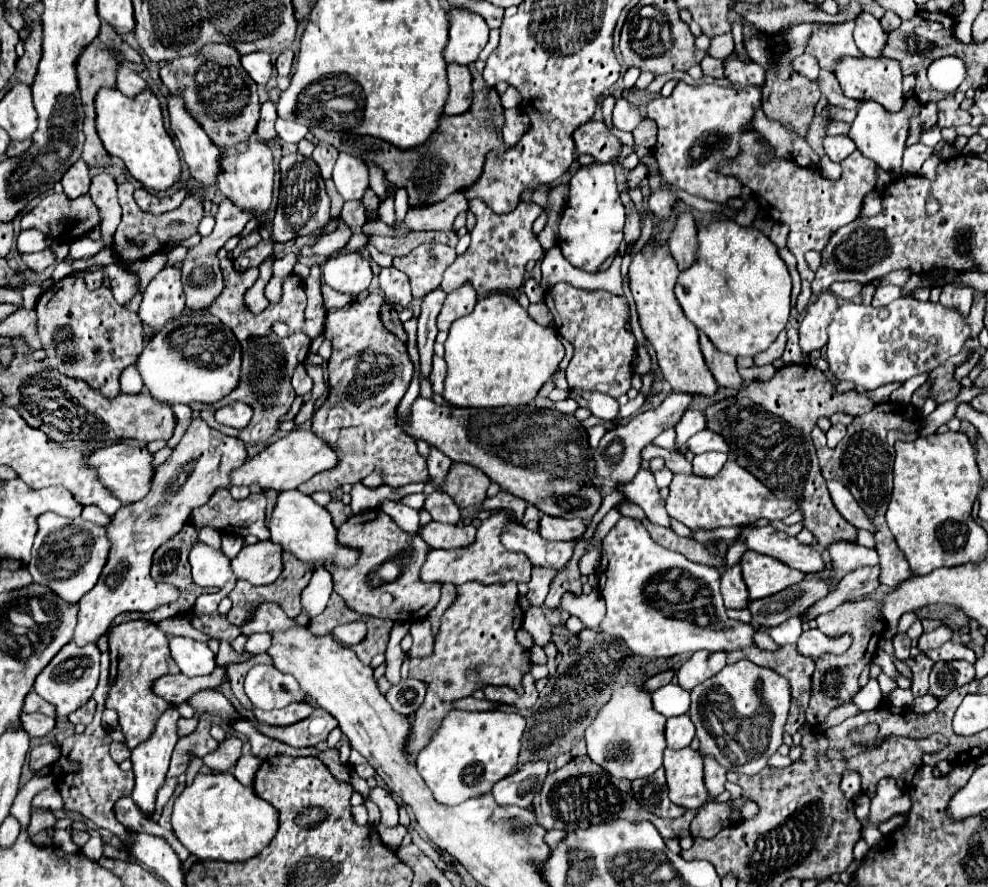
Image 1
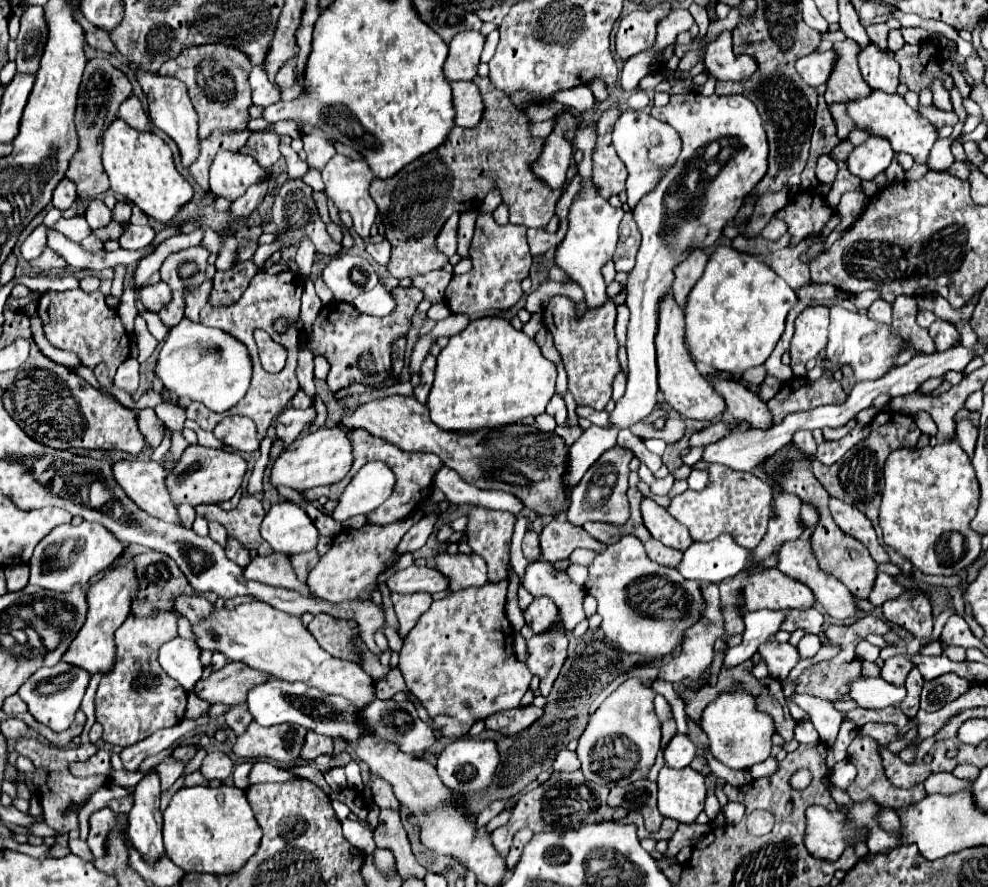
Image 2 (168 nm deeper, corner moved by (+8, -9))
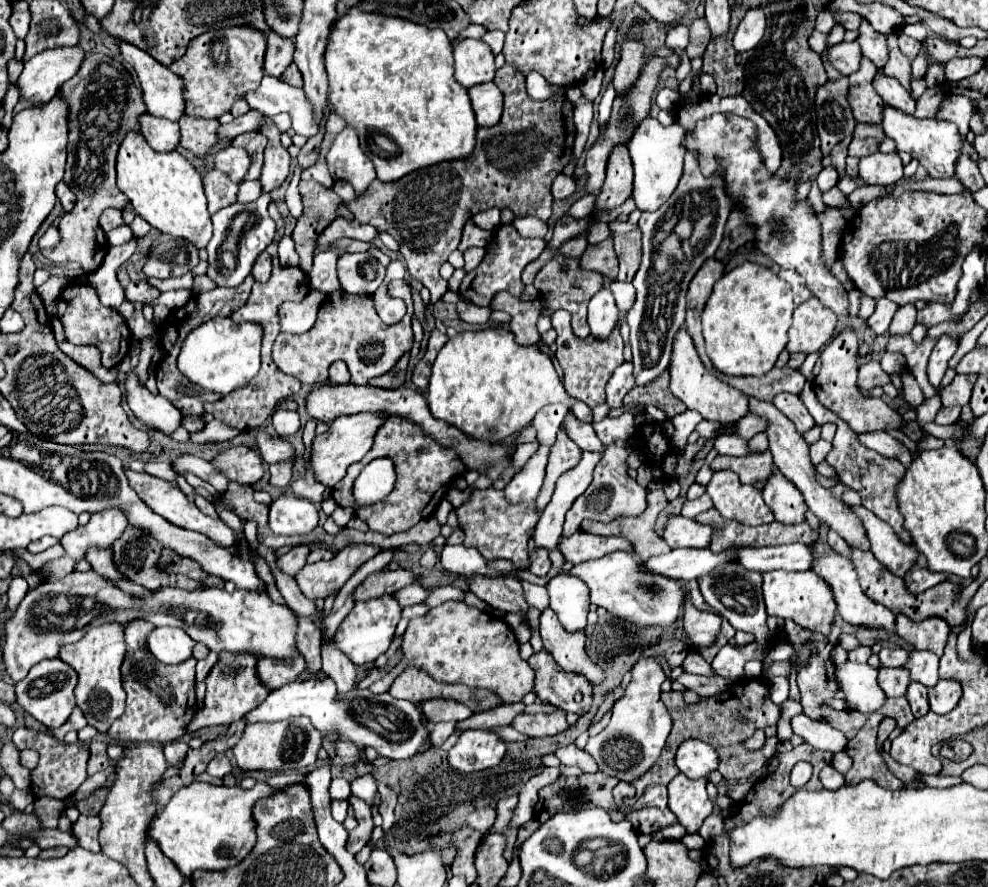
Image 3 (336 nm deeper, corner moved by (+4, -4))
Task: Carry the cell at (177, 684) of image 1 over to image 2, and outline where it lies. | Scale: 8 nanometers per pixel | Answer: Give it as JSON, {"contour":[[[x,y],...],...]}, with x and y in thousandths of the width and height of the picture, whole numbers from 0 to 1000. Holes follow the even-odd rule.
{"contour":[[[230,747],[226,754],[216,756],[214,763],[201,766],[195,781],[214,795],[220,793],[236,795],[236,793],[246,793],[248,781],[264,768],[270,768],[268,759],[250,754],[250,750]]]}

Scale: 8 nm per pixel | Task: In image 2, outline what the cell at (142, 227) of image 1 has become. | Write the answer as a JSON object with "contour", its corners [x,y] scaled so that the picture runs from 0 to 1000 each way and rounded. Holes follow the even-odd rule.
{"contour":[[[118,227],[112,242],[114,242],[114,249],[118,249],[120,254],[129,254],[133,247],[133,231],[127,227]]]}

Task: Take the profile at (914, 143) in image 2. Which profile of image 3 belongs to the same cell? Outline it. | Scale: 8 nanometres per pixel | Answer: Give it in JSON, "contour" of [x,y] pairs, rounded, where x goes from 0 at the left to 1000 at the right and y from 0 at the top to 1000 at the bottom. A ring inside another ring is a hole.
{"contour":[[[896,120],[892,142],[896,151],[908,160],[908,169],[914,169],[922,174],[924,178],[928,178],[942,201],[965,201],[967,198],[967,185],[969,185],[971,174],[975,171],[975,158],[967,140],[956,138],[956,135],[930,135],[926,131],[920,131],[906,122]]]}

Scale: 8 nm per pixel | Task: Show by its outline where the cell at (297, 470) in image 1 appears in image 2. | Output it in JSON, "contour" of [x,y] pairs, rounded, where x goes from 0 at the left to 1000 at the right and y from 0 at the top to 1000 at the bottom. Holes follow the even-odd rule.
{"contour":[[[325,481],[319,488],[313,488],[311,493],[299,495],[290,506],[282,511],[274,526],[272,545],[280,549],[293,549],[299,554],[309,554],[321,547],[335,547],[345,542],[353,529],[355,529],[355,499],[351,495],[351,486],[345,481]]]}

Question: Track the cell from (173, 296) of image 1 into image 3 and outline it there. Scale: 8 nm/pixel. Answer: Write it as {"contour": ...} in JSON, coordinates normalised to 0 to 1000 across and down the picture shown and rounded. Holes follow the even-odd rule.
{"contour":[[[139,316],[139,318],[131,318],[131,322],[127,325],[127,338],[133,343],[151,343],[155,338],[161,336],[161,327],[155,325],[153,320],[149,320],[149,316]]]}

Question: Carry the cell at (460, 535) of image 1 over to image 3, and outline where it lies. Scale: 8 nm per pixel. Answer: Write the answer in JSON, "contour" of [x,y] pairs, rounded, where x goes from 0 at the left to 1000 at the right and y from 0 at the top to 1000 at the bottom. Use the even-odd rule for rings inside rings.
{"contour":[[[479,649],[479,652],[475,652],[475,656],[477,656],[477,665],[479,665],[479,670],[481,670],[483,674],[487,674],[487,676],[493,679],[497,685],[503,685],[503,688],[507,688],[507,690],[511,690],[511,692],[517,692],[517,690],[519,690],[519,692],[527,692],[527,701],[535,706],[535,701],[533,701],[535,681],[533,681],[531,674],[529,674],[529,661],[527,661],[525,654],[521,654],[521,652]]]}

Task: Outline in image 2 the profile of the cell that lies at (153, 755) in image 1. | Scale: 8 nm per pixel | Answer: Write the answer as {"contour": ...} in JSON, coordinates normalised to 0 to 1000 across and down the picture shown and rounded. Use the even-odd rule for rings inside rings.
{"contour":[[[157,867],[149,869],[145,874],[145,878],[137,885],[133,899],[135,899],[135,910],[129,917],[129,946],[133,948],[133,953],[147,966],[147,968],[161,968],[167,962],[165,948],[163,948],[163,930],[165,930],[165,921],[161,914],[161,874]]]}

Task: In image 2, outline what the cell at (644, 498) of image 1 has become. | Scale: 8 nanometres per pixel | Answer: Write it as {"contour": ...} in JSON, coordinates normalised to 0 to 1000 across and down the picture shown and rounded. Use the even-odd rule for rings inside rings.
{"contour":[[[653,558],[649,563],[649,581],[653,587],[653,594],[657,596],[657,601],[667,608],[671,614],[693,621],[701,608],[697,605],[697,599],[691,596],[691,592],[687,592],[669,569],[665,569],[657,558]]]}

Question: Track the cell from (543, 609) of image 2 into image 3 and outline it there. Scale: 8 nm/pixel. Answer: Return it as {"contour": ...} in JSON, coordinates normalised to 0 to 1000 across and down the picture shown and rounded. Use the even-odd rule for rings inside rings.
{"contour":[[[552,688],[548,692],[546,715],[550,719],[552,733],[562,742],[562,746],[572,753],[572,758],[590,760],[596,771],[608,771],[612,767],[612,755],[600,746],[592,733],[592,715],[570,713],[562,690]]]}

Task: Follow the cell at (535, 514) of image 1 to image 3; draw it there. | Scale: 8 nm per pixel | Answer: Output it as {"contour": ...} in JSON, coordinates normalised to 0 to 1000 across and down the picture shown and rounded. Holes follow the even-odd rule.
{"contour":[[[544,620],[544,625],[537,631],[537,640],[535,640],[541,649],[554,649],[558,643],[558,631],[556,631],[556,622],[552,620]]]}

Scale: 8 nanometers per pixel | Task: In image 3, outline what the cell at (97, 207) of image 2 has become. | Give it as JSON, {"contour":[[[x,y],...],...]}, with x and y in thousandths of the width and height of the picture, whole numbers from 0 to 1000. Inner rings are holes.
{"contour":[[[108,234],[104,241],[102,241],[102,257],[106,262],[118,257],[118,255],[124,255],[124,246],[122,246],[122,239],[116,237],[116,234]]]}

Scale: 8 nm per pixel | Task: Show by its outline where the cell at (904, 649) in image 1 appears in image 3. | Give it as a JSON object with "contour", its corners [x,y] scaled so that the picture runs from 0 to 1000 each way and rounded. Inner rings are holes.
{"contour":[[[892,753],[888,762],[888,771],[896,780],[898,787],[916,785],[920,773],[920,758],[916,753]]]}

